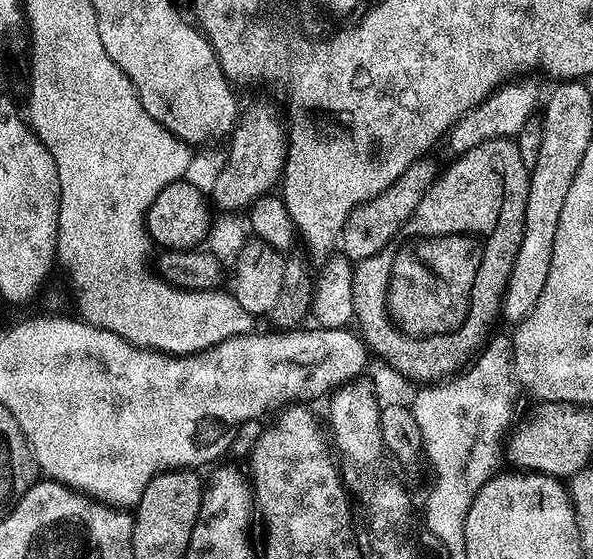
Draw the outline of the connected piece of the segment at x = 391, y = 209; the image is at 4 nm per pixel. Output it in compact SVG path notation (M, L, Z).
M416 160L392 186L386 187L382 194L358 206L345 221L341 231L339 252L348 261L359 263L378 256L384 248L395 241L400 228L412 218L418 203L424 198L424 192L434 180L434 172L424 165L423 160Z

